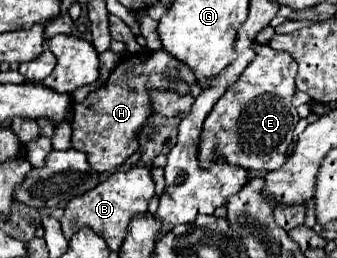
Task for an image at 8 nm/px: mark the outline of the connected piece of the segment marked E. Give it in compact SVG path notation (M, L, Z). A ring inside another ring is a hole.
M256 43L254 49L256 59L242 71L238 81L224 91L224 97L218 99L204 121L200 135L200 165L204 169L222 157L248 171L270 173L280 169L288 157L294 127L300 119L296 107L292 105L298 65L290 53L276 51L266 43Z

